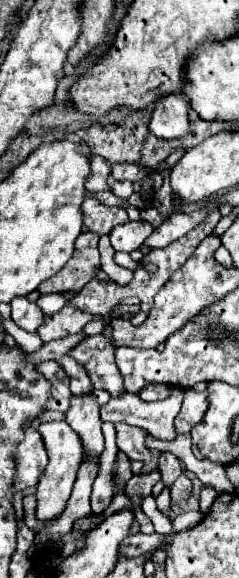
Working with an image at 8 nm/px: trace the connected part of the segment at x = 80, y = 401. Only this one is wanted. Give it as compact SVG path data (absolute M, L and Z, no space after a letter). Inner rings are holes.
M71 396L71 408L65 414L67 424L79 434L83 446L87 448L87 460L95 462L105 448L103 432L101 432L101 418L99 418L99 404L95 396Z

